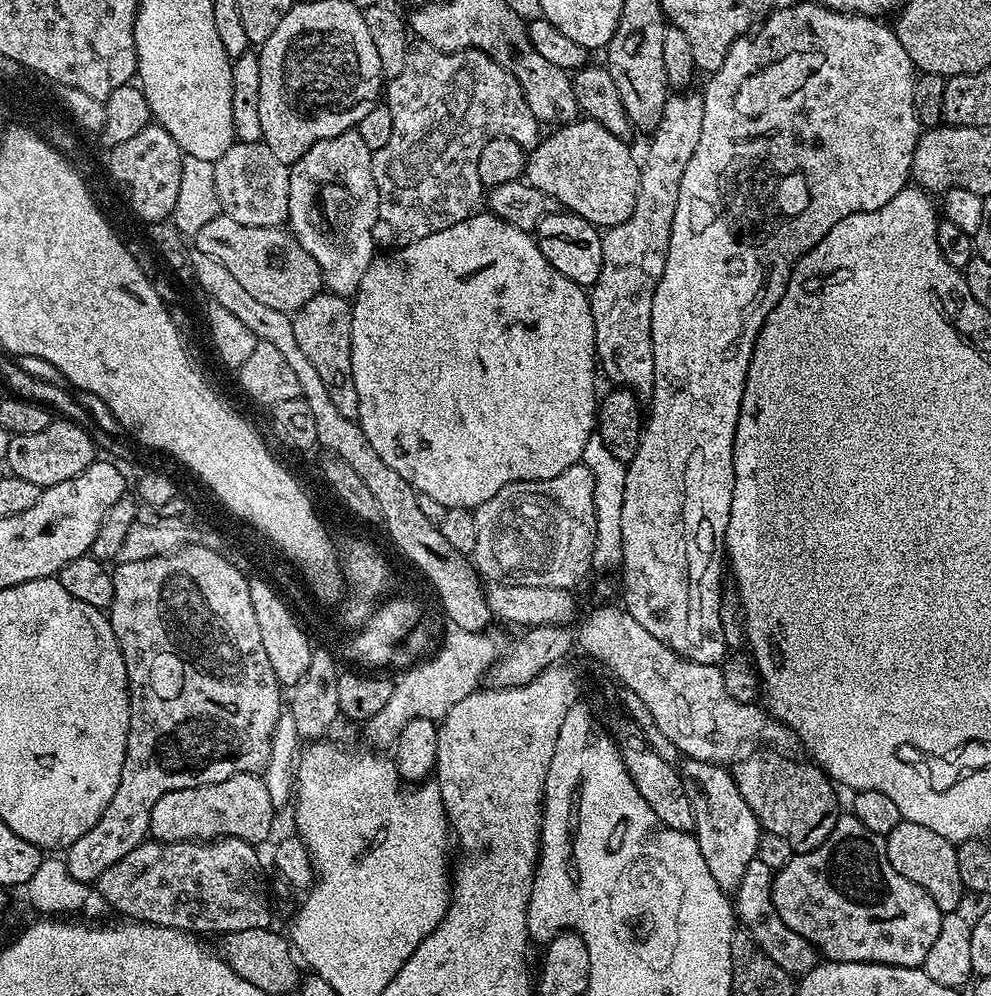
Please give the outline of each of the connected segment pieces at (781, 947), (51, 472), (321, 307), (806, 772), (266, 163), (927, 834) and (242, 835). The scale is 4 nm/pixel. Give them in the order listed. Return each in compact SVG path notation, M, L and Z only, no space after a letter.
M757 859L749 862L740 884L734 889L736 919L752 937L757 948L768 955L770 962L778 962L782 970L786 970L793 977L803 978L810 969L816 967L818 953L810 942L802 938L802 934L794 934L794 930L790 930L790 926L786 926L786 922L778 918L778 910L774 910L772 901L773 875L774 870L766 866L766 862Z
M56 418L50 426L46 426L46 430L38 430L38 434L13 435L6 467L11 475L26 478L26 482L34 482L43 490L58 482L73 480L82 474L82 470L89 468L97 456L98 449L87 427L65 418Z
M327 290L320 291L310 298L306 306L302 306L292 316L294 334L298 337L298 346L310 358L314 370L318 370L322 382L326 385L326 394L330 394L330 402L334 402L338 414L359 421L358 386L354 386L354 370L352 369L352 305L343 296Z
M753 750L730 768L739 793L757 816L761 829L779 834L785 842L790 842L793 853L817 848L828 837L830 830L834 830L838 819L837 789L828 779L827 771L807 759L796 758L775 750Z
M263 142L232 144L222 158L214 161L214 190L218 190L221 213L242 222L242 226L281 227L288 219L290 206L288 170L289 165L283 164Z
M901 820L884 841L886 854L890 858L890 866L902 874L902 878L910 878L914 886L922 886L930 898L934 898L934 906L940 912L954 912L961 907L966 889L958 874L958 858L956 857L956 844L942 838L942 834L934 834L934 830L926 826L918 826L918 822Z
M243 772L222 782L162 794L162 798L154 802L154 810L150 810L148 831L151 839L160 840L163 844L183 840L211 842L222 836L233 836L248 844L259 845L260 840L266 839L272 832L272 816L274 809L263 779Z

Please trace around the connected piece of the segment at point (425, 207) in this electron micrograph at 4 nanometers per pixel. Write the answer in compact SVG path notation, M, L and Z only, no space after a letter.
M420 46L420 49L409 51L406 66L402 66L402 74L391 77L386 84L386 105L393 118L393 125L390 126L390 138L387 138L381 149L373 151L372 173L378 190L378 214L374 222L374 238L381 249L391 250L393 248L405 248L410 242L418 242L418 238L430 238L430 234L438 234L458 222L462 222L467 216L473 215L481 207L486 196L486 187L479 180L478 160L482 148L491 139L499 136L508 136L514 142L520 143L525 150L537 148L542 139L541 121L530 110L530 106L524 97L522 86L516 80L516 75L505 65L499 64L479 50L465 50L462 52L440 52L431 46Z

